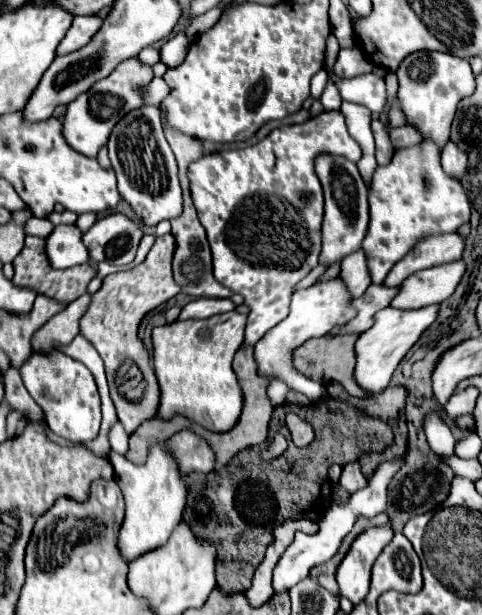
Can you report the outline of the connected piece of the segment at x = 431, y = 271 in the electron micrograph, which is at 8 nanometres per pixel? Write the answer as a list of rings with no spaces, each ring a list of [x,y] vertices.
[[[463,260],[415,272],[399,286],[399,292],[391,300],[391,306],[399,310],[417,310],[431,304],[439,304],[453,294],[463,272]]]

